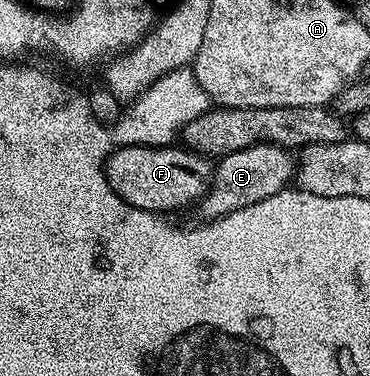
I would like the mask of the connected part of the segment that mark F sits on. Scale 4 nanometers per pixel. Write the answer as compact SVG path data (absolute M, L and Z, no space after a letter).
M132 144L127 148L117 148L105 161L105 177L111 190L115 190L115 194L119 194L123 202L139 210L158 214L177 212L188 204L196 205L209 191L213 170L214 165L200 152L184 146L154 148L144 144Z

